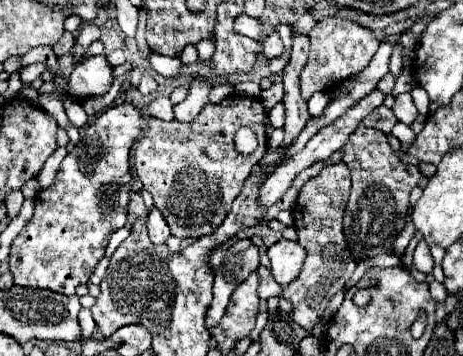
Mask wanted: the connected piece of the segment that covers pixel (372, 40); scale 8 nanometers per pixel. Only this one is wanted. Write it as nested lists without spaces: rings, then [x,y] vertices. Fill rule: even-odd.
[[[339,16],[319,18],[309,38],[311,52],[301,72],[301,96],[305,96],[305,100],[309,100],[315,92],[327,92],[331,86],[347,80],[351,74],[359,74],[365,66],[369,66],[380,45],[380,41],[371,30],[343,20]]]

